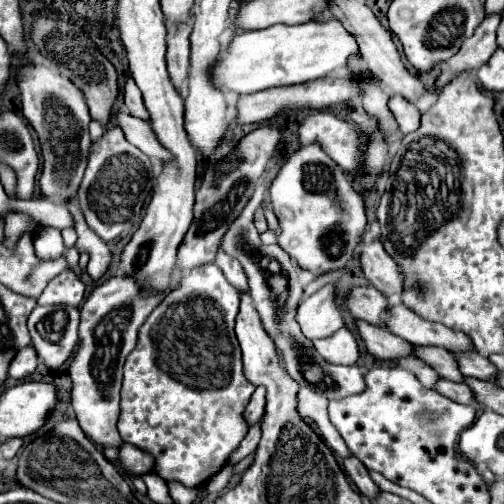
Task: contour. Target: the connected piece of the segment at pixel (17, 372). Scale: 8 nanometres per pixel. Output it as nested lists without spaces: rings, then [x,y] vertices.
[[[26,346],[26,348],[20,348],[14,356],[14,360],[10,362],[10,368],[8,368],[8,374],[12,378],[28,378],[30,374],[34,374],[38,366],[38,356],[36,356],[36,350],[32,346]]]

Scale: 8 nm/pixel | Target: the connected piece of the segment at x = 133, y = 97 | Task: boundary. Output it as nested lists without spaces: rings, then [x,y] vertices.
[[[126,78],[126,82],[124,82],[124,104],[126,104],[126,108],[128,108],[128,112],[132,114],[132,116],[138,116],[138,118],[142,118],[142,120],[148,120],[148,112],[146,112],[146,108],[144,108],[144,104],[142,104],[142,94],[140,94],[140,88],[136,86],[136,82],[134,82],[134,78]]]

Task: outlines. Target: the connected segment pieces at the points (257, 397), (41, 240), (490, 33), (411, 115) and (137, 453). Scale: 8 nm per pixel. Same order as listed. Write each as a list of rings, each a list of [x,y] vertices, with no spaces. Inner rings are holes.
[[[258,386],[256,392],[252,394],[248,406],[246,406],[246,412],[244,412],[246,422],[248,424],[258,422],[264,416],[264,406],[266,406],[266,388],[264,386]]]
[[[44,226],[44,232],[40,232],[40,236],[36,236],[36,240],[34,240],[34,250],[36,250],[36,256],[40,260],[60,258],[66,250],[62,236],[60,236],[60,230]]]
[[[502,12],[488,14],[484,18],[484,22],[476,28],[474,36],[464,40],[460,52],[446,62],[448,72],[440,74],[436,78],[436,88],[442,88],[446,82],[450,82],[454,76],[458,76],[464,70],[478,70],[480,66],[484,66],[490,60],[490,56],[498,48],[498,44],[496,44],[496,28],[500,24],[500,18],[502,18]]]
[[[392,96],[388,106],[390,106],[402,134],[408,134],[408,132],[414,132],[420,128],[420,112],[412,102],[404,100],[402,96]]]
[[[126,442],[122,448],[118,448],[118,458],[112,462],[126,474],[146,474],[152,470],[152,458],[146,456],[146,452],[142,452],[140,448]]]

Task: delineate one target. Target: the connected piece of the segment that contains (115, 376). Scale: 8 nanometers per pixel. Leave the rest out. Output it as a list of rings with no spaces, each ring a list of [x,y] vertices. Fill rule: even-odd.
[[[174,268],[170,276],[170,284],[164,290],[154,290],[134,276],[116,274],[104,280],[100,286],[92,290],[88,300],[82,304],[82,322],[80,322],[80,342],[70,360],[70,402],[76,412],[80,428],[100,446],[122,444],[120,434],[116,430],[116,422],[120,418],[120,384],[122,384],[122,366],[126,356],[136,346],[136,336],[144,320],[150,312],[172,292],[178,288],[182,280],[182,270]]]

